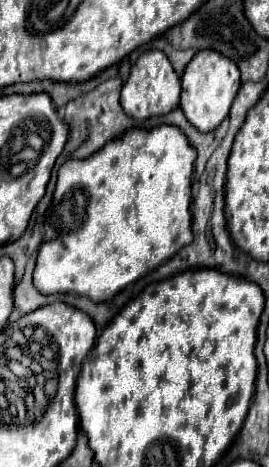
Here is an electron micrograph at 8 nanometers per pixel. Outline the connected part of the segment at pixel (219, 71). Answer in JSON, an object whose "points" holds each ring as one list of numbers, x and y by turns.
{"points":[[201,50,193,56,181,76,181,110,185,118,201,132,215,130,229,114,231,102,241,86,239,68,229,58,217,54,215,50]]}

